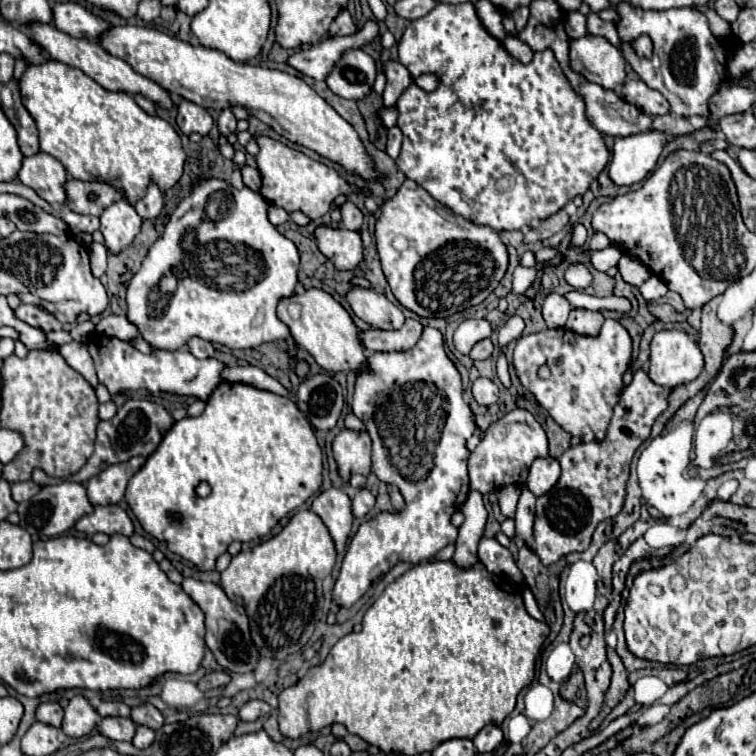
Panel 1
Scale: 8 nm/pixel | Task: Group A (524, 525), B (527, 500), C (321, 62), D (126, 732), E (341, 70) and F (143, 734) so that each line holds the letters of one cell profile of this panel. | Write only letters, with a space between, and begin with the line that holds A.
A B
C
D
E
F

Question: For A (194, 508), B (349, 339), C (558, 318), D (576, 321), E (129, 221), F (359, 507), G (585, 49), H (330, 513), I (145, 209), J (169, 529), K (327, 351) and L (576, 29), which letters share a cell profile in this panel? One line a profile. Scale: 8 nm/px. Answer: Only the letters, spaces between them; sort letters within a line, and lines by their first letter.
A J
B K
C
D
E
F
G
H
I
L

